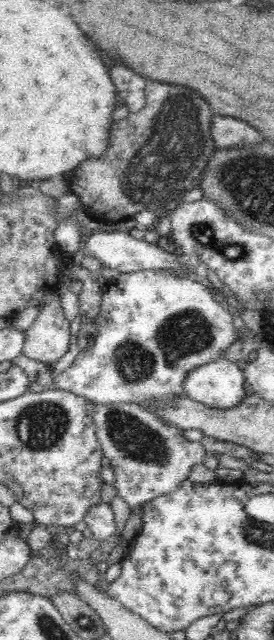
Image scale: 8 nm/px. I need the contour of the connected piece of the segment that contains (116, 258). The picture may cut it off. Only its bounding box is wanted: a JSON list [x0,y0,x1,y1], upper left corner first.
[80,230,187,273]

